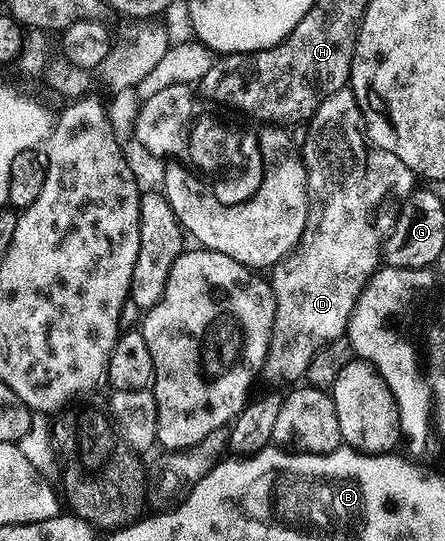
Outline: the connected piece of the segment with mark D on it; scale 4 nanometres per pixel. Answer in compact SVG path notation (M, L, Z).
M349 87L330 93L307 125L307 138L301 147L307 164L307 222L295 248L269 273L271 290L275 293L275 322L267 361L263 364L264 378L283 376L289 381L298 377L300 380L317 350L346 334L361 291L380 268L383 246L395 227L401 202L416 188L417 174L397 155L372 145L366 132L363 112Z

